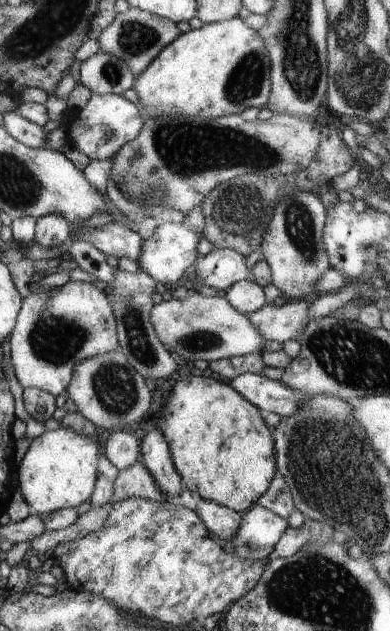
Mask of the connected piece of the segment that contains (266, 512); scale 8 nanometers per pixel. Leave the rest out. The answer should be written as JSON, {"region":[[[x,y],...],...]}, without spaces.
{"region":[[[254,503],[242,514],[237,535],[231,540],[233,554],[246,560],[263,560],[289,527],[287,520],[274,511]]]}

